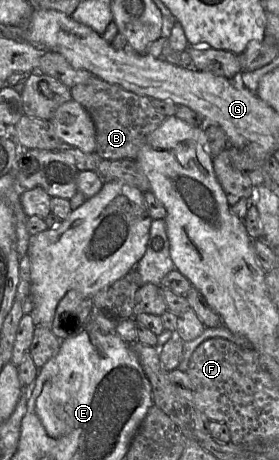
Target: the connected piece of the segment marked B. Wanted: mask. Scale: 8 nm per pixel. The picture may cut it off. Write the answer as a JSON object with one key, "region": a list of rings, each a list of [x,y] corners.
{"region":[[[92,76],[84,84],[73,86],[70,91],[72,99],[86,109],[94,122],[95,152],[103,160],[135,160],[147,136],[156,130],[166,118],[153,107],[150,98],[109,84],[96,76]]]}

